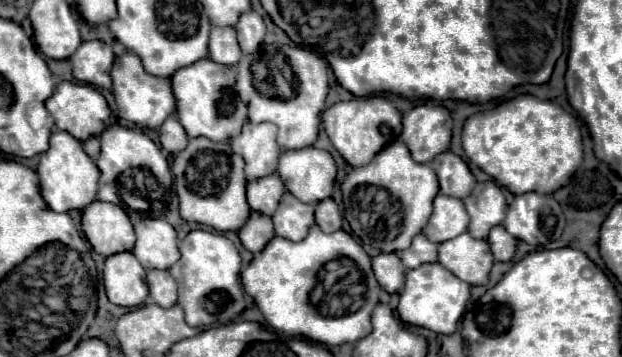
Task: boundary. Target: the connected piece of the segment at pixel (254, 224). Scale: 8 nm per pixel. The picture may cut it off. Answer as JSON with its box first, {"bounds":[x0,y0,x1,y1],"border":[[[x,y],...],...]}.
{"bounds":[239,212,275,254],"border":[[[251,212],[247,224],[239,230],[241,244],[253,254],[261,252],[273,236],[275,236],[273,234],[273,222],[269,216],[263,216],[261,212]]]}

